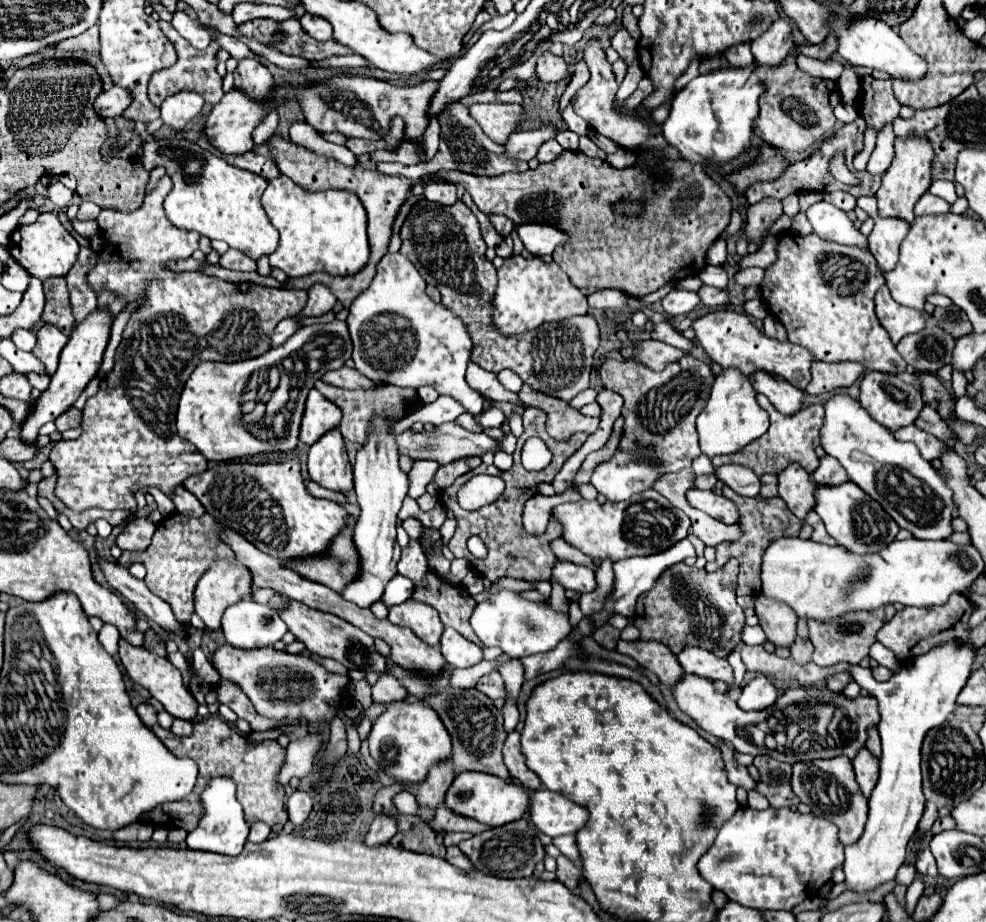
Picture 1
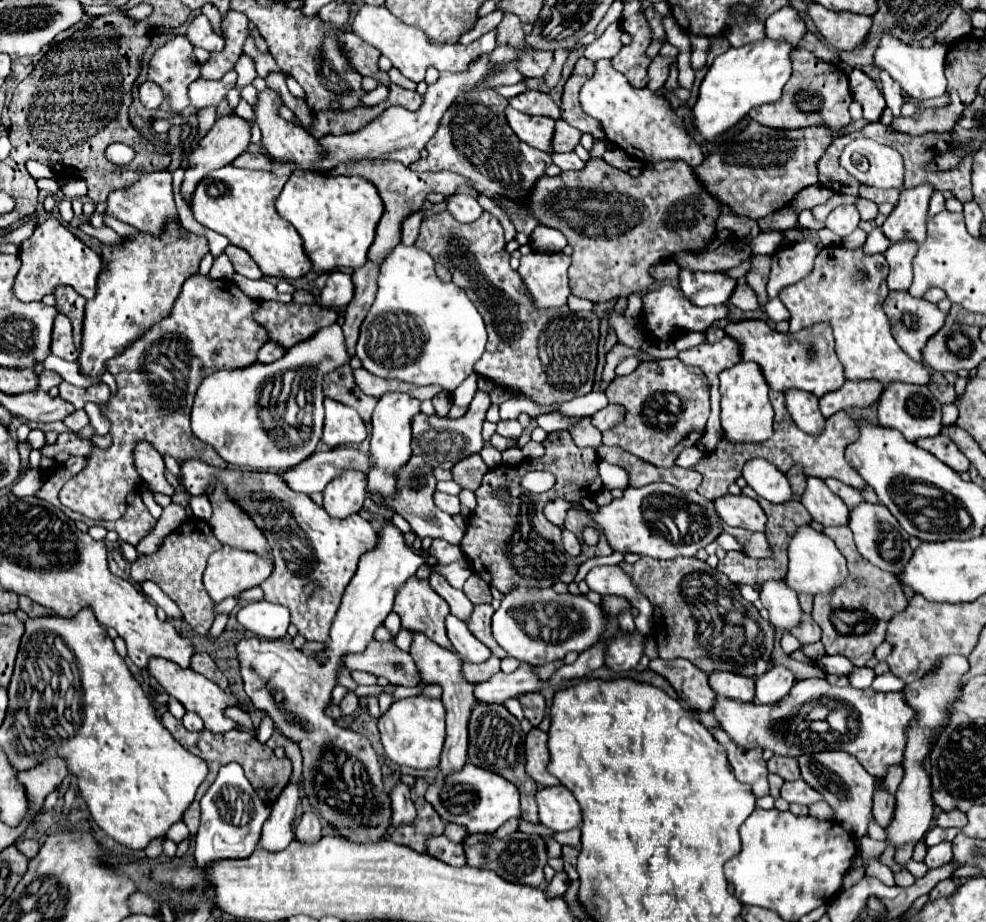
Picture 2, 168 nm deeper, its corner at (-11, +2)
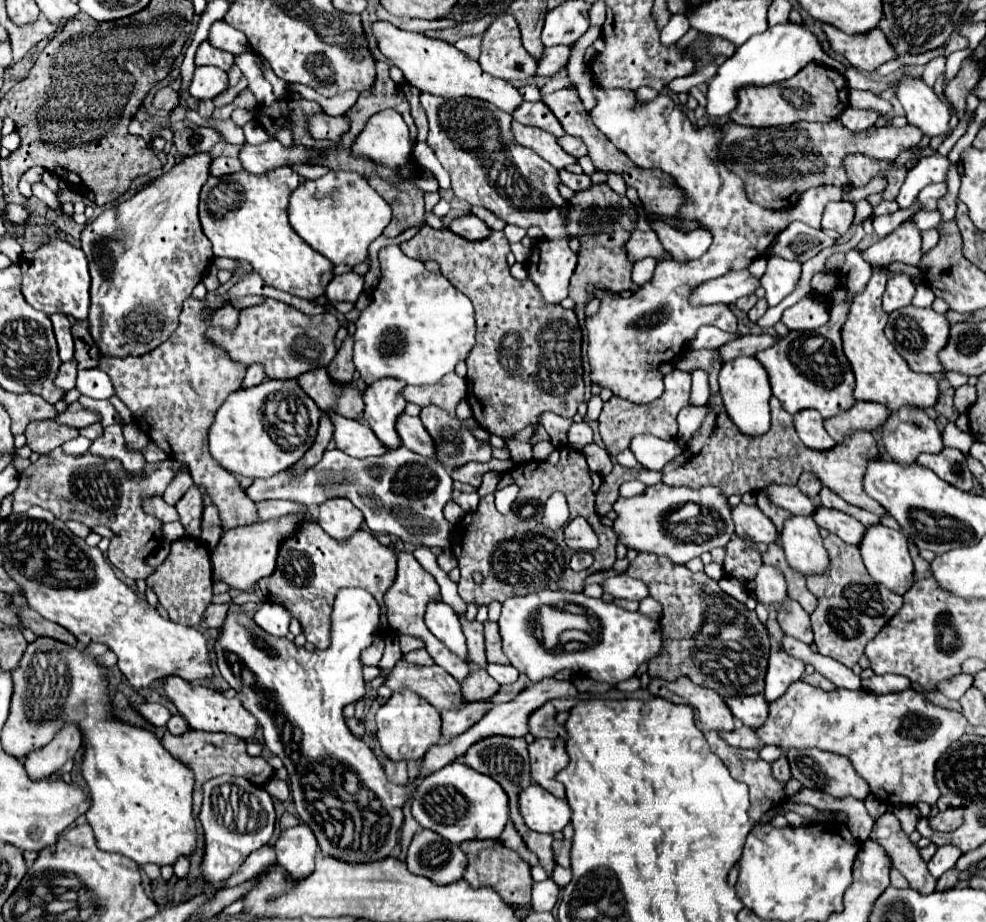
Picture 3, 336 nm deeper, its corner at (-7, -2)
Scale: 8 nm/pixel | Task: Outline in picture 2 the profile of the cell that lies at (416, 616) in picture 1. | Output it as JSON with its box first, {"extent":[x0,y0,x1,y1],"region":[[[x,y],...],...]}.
{"extent":[393,576,451,648],"region":[[[415,576],[409,578],[395,596],[393,610],[401,616],[403,628],[423,632],[443,648],[451,648],[445,628],[449,606],[429,588],[427,580],[419,580]]]}

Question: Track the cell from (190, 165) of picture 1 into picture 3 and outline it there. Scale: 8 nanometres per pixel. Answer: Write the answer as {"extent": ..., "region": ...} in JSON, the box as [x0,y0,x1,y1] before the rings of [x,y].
{"extent":[199,166,335,300],"region":[[[287,166],[275,168],[267,174],[251,174],[241,170],[221,178],[211,176],[201,190],[199,218],[205,236],[213,244],[215,256],[245,260],[269,286],[305,300],[317,300],[321,298],[321,290],[325,294],[325,288],[335,274],[333,264],[327,262],[327,258],[323,258],[317,250],[311,250],[311,246],[295,234],[287,220],[289,196],[299,182],[299,174]]]}

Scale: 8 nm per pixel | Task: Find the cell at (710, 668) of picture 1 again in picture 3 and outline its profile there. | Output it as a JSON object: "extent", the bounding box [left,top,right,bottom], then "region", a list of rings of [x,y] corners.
{"extent":[727,694,769,730],"region":[[[763,694],[757,696],[739,696],[739,698],[727,698],[727,706],[731,708],[733,716],[743,724],[749,726],[751,730],[757,730],[763,726],[769,714],[769,702],[765,700]]]}

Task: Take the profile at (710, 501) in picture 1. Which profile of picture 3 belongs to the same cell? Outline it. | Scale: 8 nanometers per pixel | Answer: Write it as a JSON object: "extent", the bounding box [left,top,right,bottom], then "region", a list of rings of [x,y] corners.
{"extent":[733,504,777,544],"region":[[[747,504],[735,506],[733,520],[737,534],[741,538],[749,538],[753,542],[763,542],[763,544],[777,542],[775,524],[757,506],[747,506]]]}

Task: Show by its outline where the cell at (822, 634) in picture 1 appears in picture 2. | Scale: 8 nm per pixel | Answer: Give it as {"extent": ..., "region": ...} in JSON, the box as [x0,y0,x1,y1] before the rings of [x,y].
{"extent":[813,526,907,666],"region":[[[829,526],[823,528],[823,534],[829,536],[835,546],[847,558],[847,568],[851,570],[851,578],[835,588],[831,594],[817,594],[813,604],[813,620],[823,630],[823,646],[827,654],[843,654],[855,662],[855,666],[865,666],[875,648],[885,640],[885,630],[893,614],[899,614],[907,608],[907,600],[903,596],[903,588],[893,574],[871,566],[855,548],[853,534],[847,526]]]}

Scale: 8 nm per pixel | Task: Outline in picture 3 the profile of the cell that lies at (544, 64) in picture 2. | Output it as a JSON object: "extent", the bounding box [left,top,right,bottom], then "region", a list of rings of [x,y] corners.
{"extent":[479,12,537,86],"region":[[[503,12],[501,16],[497,16],[493,20],[493,24],[485,30],[485,34],[481,36],[481,56],[479,56],[479,64],[485,72],[489,72],[491,76],[503,78],[515,86],[521,86],[525,82],[529,82],[535,76],[537,70],[537,62],[531,58],[531,54],[527,54],[527,50],[521,46],[521,32],[519,32],[519,24],[515,22],[513,14]]]}

